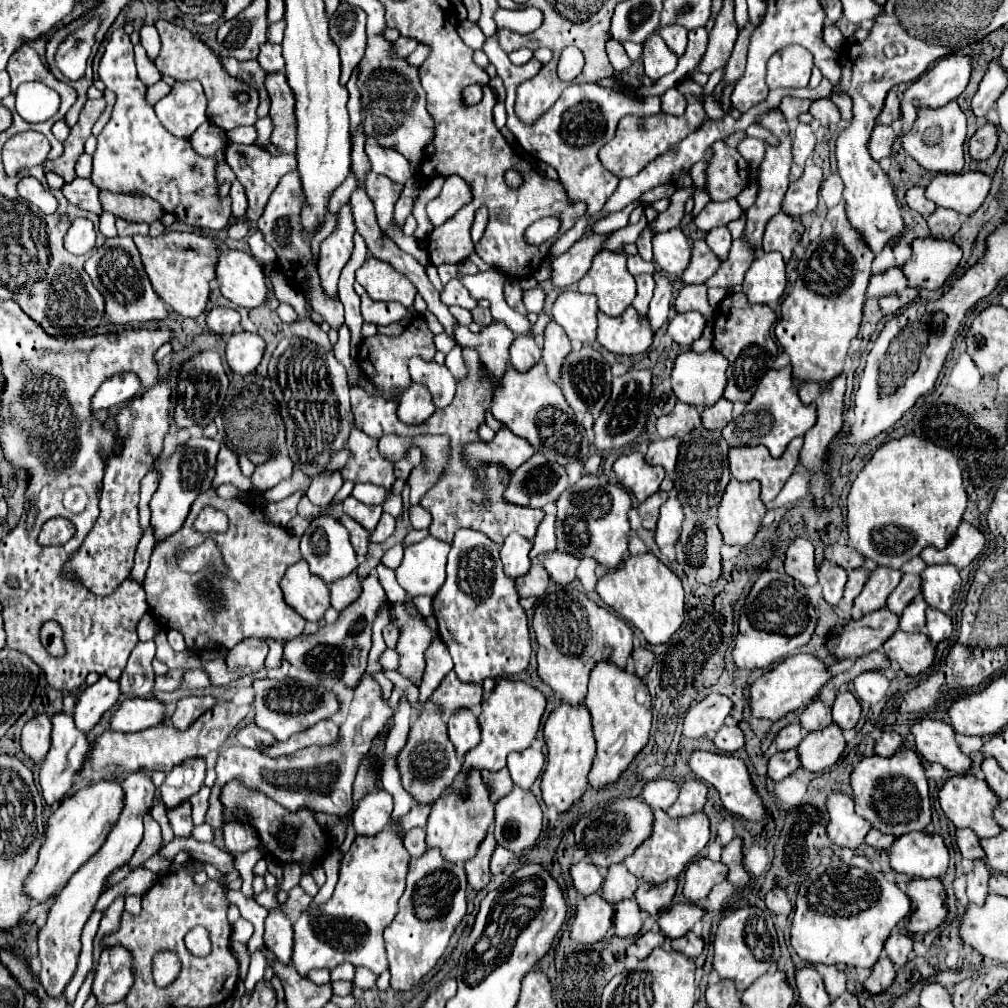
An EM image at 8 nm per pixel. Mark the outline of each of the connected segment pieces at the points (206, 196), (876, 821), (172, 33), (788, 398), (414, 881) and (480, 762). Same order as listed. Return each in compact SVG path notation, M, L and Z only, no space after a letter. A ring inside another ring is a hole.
M118 28L112 32L104 56L98 68L100 80L116 94L116 104L110 122L98 134L98 148L94 152L92 182L100 190L118 194L146 194L162 204L170 214L176 214L180 222L194 228L222 230L230 224L230 202L228 198L218 200L216 164L224 162L224 154L218 152L216 158L198 156L190 142L172 138L148 106L146 86L136 74L134 50L130 36Z
M902 748L898 754L890 758L882 758L878 754L864 758L856 764L852 778L856 812L864 816L872 828L878 828L884 834L904 836L912 830L924 830L930 824L930 796L928 796L928 780L924 774L924 766L920 756Z
M158 20L154 24L158 28L158 34L160 34L160 40L162 40L162 48L160 48L160 54L156 58L156 68L162 72L162 74L168 74L172 78L176 78L178 82L188 82L188 80L198 80L204 88L204 94L206 94L206 100L208 100L208 108L206 108L206 114L208 118L220 126L220 130L224 132L230 132L238 126L250 126L256 122L256 108L258 108L258 92L254 88L250 88L248 84L236 80L234 76L230 76L224 66L220 64L220 58L218 54L212 50L210 42L202 40L198 34L190 32L188 28L184 26L176 26L168 20ZM234 92L248 92L250 100L246 106L238 106L238 102L234 100Z
M786 366L780 370L768 370L768 374L764 374L760 386L756 388L756 394L746 404L744 412L722 430L722 436L732 448L748 448L764 444L774 458L780 458L786 446L792 442L792 438L804 436L814 424L816 424L816 406L806 406L800 402L798 392L792 384L792 368Z
M430 848L428 854L410 860L410 870L408 870L408 892L400 898L398 904L398 914L394 922L384 930L384 942L386 942L386 952L388 952L388 962L390 962L390 988L394 990L412 990L440 960L444 954L450 936L454 934L456 926L466 914L466 878L464 878L464 868L460 864L446 862L440 856L440 850Z
M508 678L498 680L490 698L482 702L482 712L478 716L478 722L482 728L482 740L476 748L466 752L460 776L468 776L470 770L484 768L484 770L494 772L494 770L504 768L506 756L510 752L522 752L532 744L540 728L544 708L546 708L546 698L540 690L532 688L526 682L518 682L518 680L508 680Z

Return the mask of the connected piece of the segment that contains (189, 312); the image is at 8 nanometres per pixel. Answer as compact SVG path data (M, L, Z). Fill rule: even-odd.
M166 232L156 238L136 234L132 240L142 256L154 292L180 316L200 316L208 302L210 280L214 280L214 266L218 258L216 242L208 236L200 236L194 232Z

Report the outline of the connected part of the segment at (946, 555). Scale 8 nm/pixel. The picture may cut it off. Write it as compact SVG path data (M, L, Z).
M962 522L958 526L956 536L948 542L948 546L944 550L928 546L920 552L920 558L926 564L952 564L958 570L962 570L982 552L984 544L986 544L984 534L976 526Z

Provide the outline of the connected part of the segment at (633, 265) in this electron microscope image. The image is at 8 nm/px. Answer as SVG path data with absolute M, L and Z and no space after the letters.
M628 256L628 270L630 270L632 276L638 276L638 274L654 276L656 266L654 266L654 262L646 262L640 256Z

